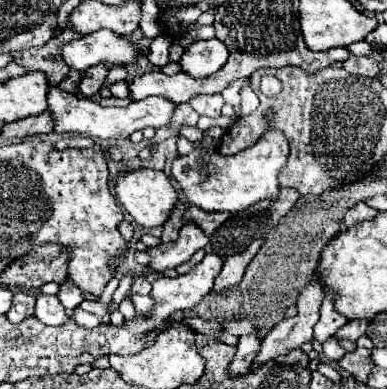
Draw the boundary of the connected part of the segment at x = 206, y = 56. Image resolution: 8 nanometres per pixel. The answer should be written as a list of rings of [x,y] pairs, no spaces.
[[[207,39],[191,43],[181,55],[181,69],[193,77],[207,77],[219,71],[227,63],[229,51],[223,41]]]

